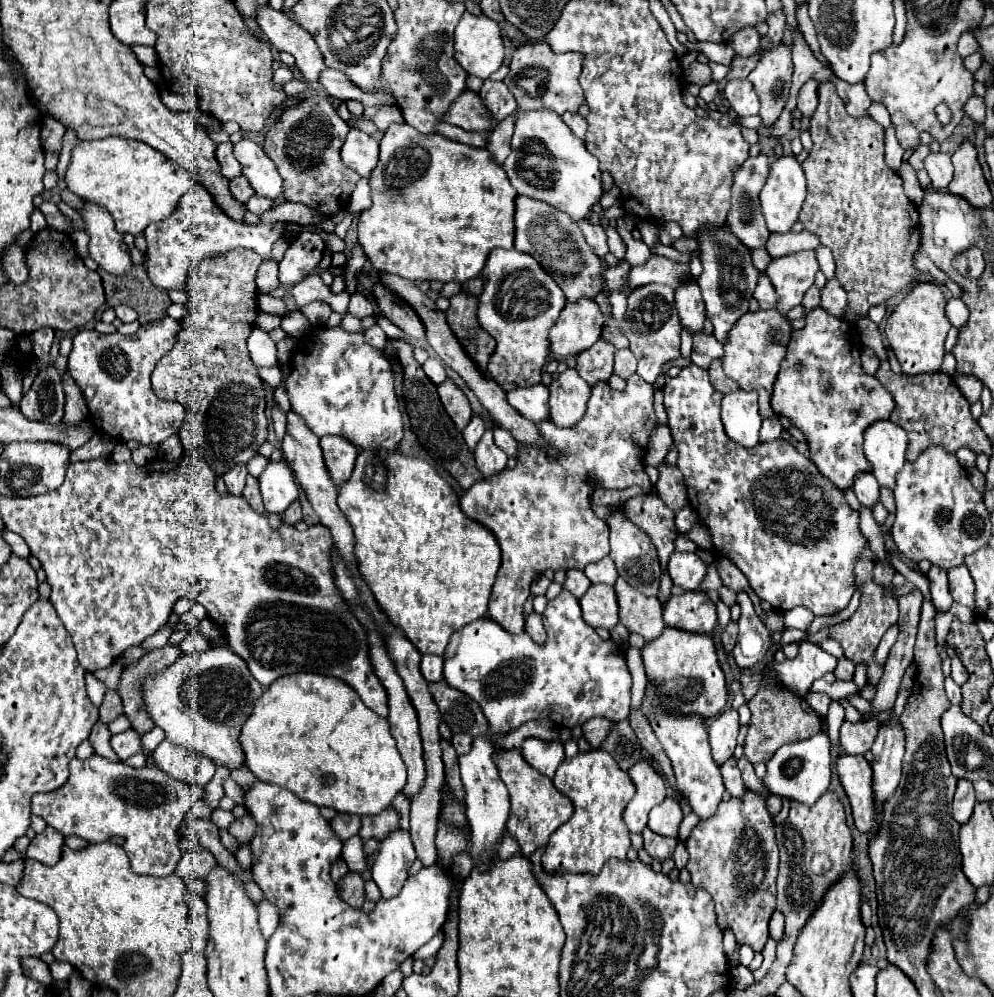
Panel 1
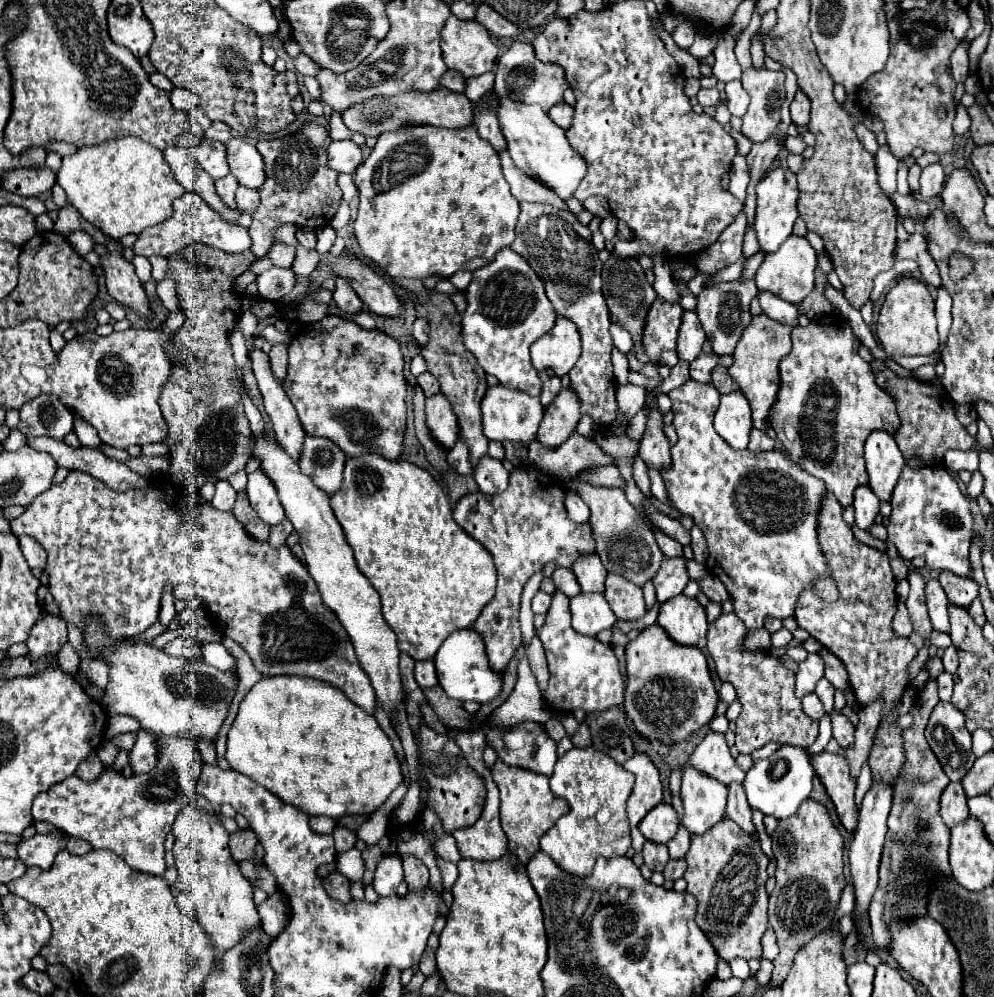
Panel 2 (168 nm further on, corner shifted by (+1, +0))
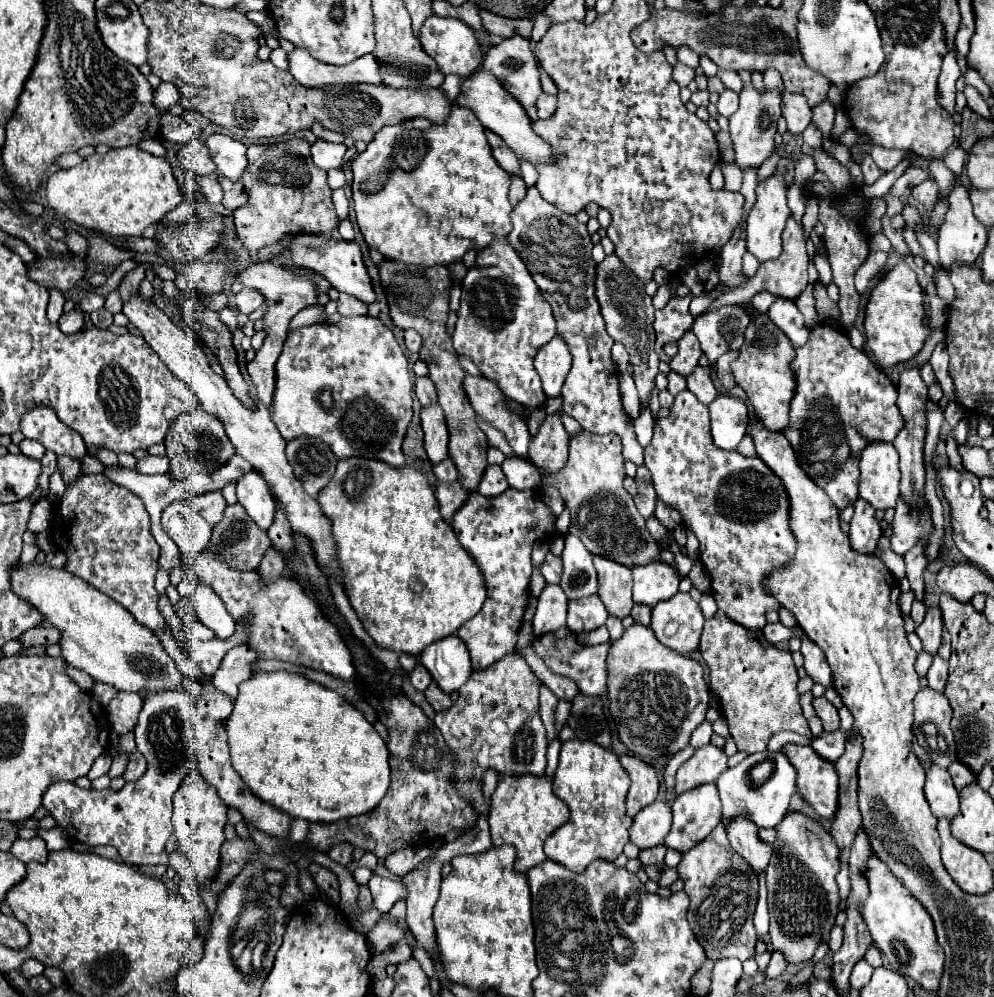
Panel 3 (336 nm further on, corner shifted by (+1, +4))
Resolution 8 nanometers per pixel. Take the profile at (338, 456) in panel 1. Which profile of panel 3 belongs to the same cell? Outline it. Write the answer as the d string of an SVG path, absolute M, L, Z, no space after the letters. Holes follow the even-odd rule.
M295 438L287 442L285 456L301 480L303 490L313 498L331 480L337 466L335 454L319 438Z

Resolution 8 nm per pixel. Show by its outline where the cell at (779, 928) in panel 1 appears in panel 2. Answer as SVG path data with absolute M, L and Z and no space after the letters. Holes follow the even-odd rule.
M769 928L763 936L763 958L775 960L777 956L777 942L775 942L775 932Z

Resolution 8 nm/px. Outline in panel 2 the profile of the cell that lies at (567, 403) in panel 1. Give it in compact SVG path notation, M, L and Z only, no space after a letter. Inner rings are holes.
M563 386L561 392L553 398L549 408L545 410L545 416L541 420L541 426L537 432L541 444L549 448L563 444L573 434L579 418L581 418L579 400L575 400L571 386Z

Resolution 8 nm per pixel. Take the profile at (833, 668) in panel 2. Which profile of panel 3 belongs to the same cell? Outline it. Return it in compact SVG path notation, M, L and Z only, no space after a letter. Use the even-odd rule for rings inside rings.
M807 636L801 638L801 654L805 658L805 672L811 680L815 680L817 684L823 684L825 688L833 686L833 676L831 676L831 668L825 660L825 654L821 652L821 648L817 644L813 644Z

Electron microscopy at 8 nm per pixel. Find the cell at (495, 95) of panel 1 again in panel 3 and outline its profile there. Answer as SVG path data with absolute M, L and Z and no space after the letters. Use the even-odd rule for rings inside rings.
M487 130L485 134L487 134L487 140L489 140L489 144L491 144L493 158L497 160L497 164L499 164L507 174L511 174L511 176L521 176L519 160L517 160L517 156L511 152L511 148L507 148L507 144L505 144L499 136L491 134L489 130Z

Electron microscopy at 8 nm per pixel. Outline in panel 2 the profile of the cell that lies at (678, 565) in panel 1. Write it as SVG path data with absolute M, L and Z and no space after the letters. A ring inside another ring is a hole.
M665 558L659 572L655 574L655 590L657 600L665 602L673 596L679 596L689 582L687 574L687 558Z

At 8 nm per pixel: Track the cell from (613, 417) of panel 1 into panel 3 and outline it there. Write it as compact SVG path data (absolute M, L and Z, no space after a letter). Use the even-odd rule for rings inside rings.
M509 488L507 492L495 498L485 498L479 492L473 492L467 498L467 502L455 512L453 530L461 546L475 560L477 568L481 568L487 588L487 600L481 612L475 614L471 620L467 620L455 634L467 646L471 656L471 666L475 670L487 668L505 654L515 652L517 632L521 628L521 618L529 598L529 594L525 592L529 588L531 570L533 570L531 548L535 540L541 538L541 534L537 534L535 530L539 522L555 524L555 518L535 490L521 492Z

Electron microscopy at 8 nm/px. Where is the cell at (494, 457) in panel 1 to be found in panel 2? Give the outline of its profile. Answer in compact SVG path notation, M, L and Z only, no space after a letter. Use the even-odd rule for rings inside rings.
M483 456L479 458L479 464L473 468L473 478L479 484L479 490L483 494L499 494L507 488L507 478L509 472L503 468L501 460L491 458L491 456Z

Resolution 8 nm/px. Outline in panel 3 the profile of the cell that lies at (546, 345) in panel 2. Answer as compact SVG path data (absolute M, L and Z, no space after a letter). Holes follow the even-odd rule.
M561 336L547 342L535 356L535 370L541 378L543 392L547 398L557 398L561 394L563 380L571 368L569 346Z

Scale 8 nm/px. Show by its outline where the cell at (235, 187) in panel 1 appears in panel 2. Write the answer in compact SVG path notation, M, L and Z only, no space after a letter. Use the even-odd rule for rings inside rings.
M225 176L225 178L219 178L215 182L215 188L217 188L217 194L219 198L229 206L229 208L235 208L235 192L239 188L239 182L235 180L235 176Z

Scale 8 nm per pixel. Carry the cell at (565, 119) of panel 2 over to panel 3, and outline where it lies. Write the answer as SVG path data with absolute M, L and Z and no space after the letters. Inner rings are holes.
M543 94L543 96L539 96L535 106L537 106L537 116L547 118L547 116L551 116L555 112L555 96Z

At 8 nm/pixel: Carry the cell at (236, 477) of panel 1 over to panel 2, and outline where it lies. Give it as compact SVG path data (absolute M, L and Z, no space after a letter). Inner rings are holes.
M219 480L215 484L215 496L211 500L211 506L217 510L231 510L237 500L237 490L229 484L229 480Z

